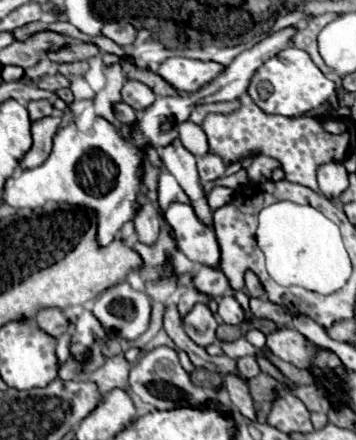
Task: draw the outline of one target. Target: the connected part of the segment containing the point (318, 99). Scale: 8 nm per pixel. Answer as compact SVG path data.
M284 48L270 60L266 60L252 76L248 84L248 96L254 100L258 108L262 108L266 114L280 114L288 118L304 116L310 110L324 104L332 94L336 92L336 86L332 80L328 80L320 68L312 62L304 50L298 48Z

